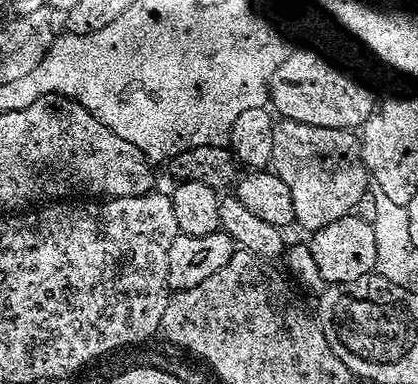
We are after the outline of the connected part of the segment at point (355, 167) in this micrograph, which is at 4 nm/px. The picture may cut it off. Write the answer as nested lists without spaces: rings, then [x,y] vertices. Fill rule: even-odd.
[[[282,121],[274,125],[271,170],[275,177],[287,186],[287,192],[291,194],[293,222],[301,225],[306,232],[319,230],[354,213],[359,200],[366,197],[371,186],[369,170],[361,158],[361,147],[358,139],[352,133],[307,126],[297,122]]]

